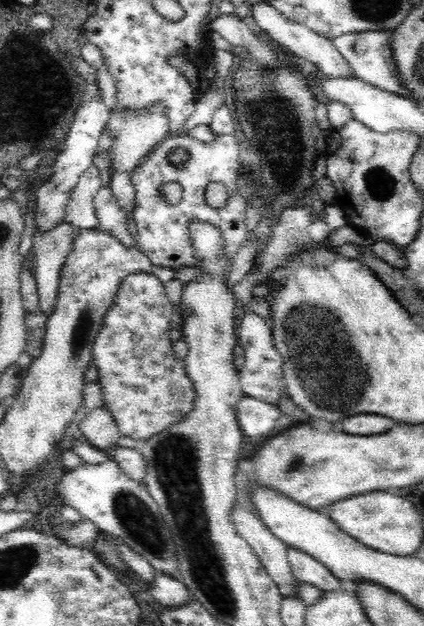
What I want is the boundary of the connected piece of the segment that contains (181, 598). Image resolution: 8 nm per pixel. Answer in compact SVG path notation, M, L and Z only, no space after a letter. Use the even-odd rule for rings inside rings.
M160 572L156 573L154 581L149 584L152 597L168 609L172 607L182 607L186 605L192 595L189 589L181 582L180 579L174 579Z

